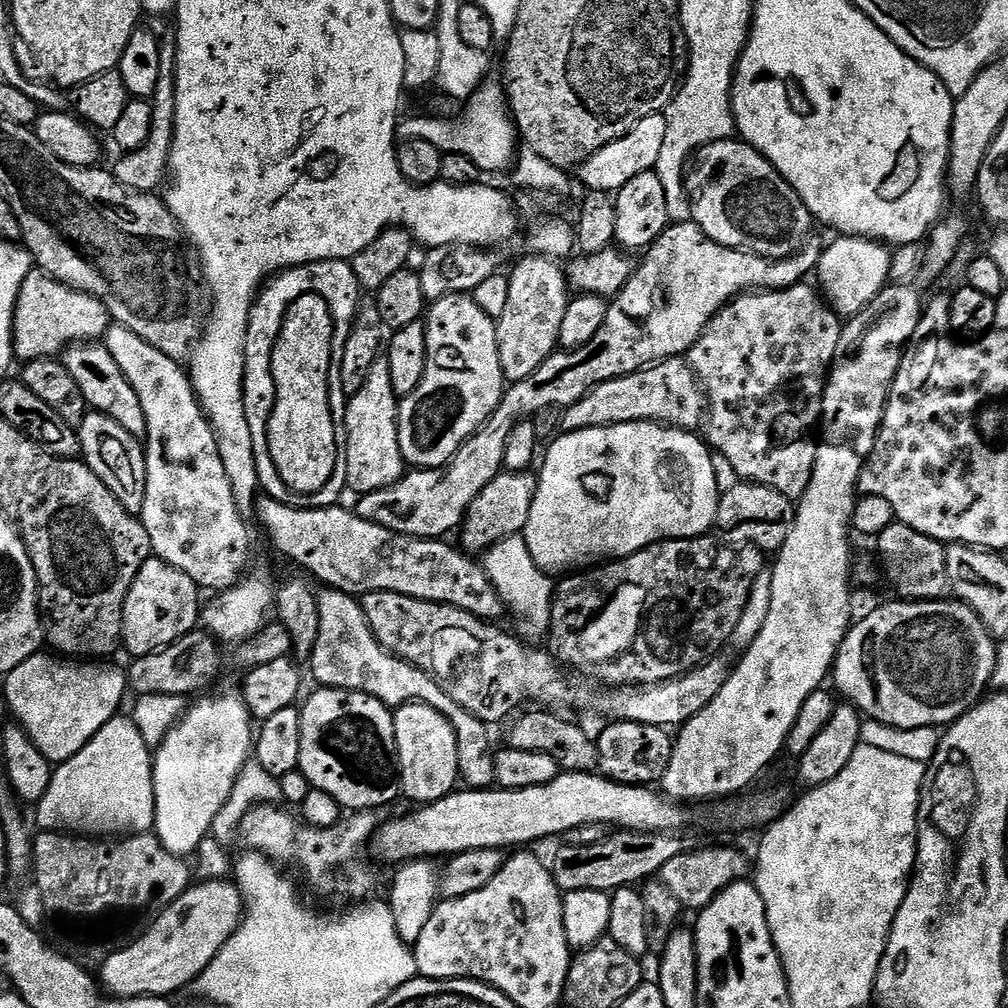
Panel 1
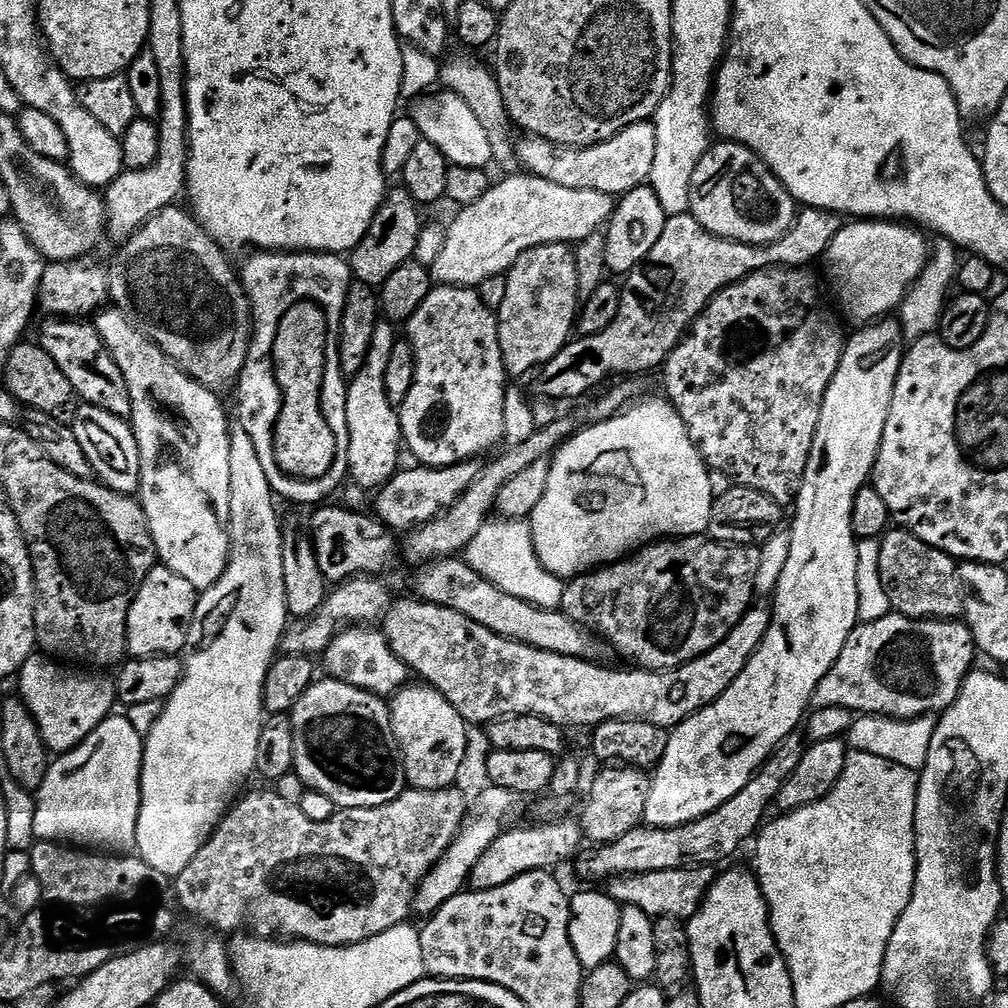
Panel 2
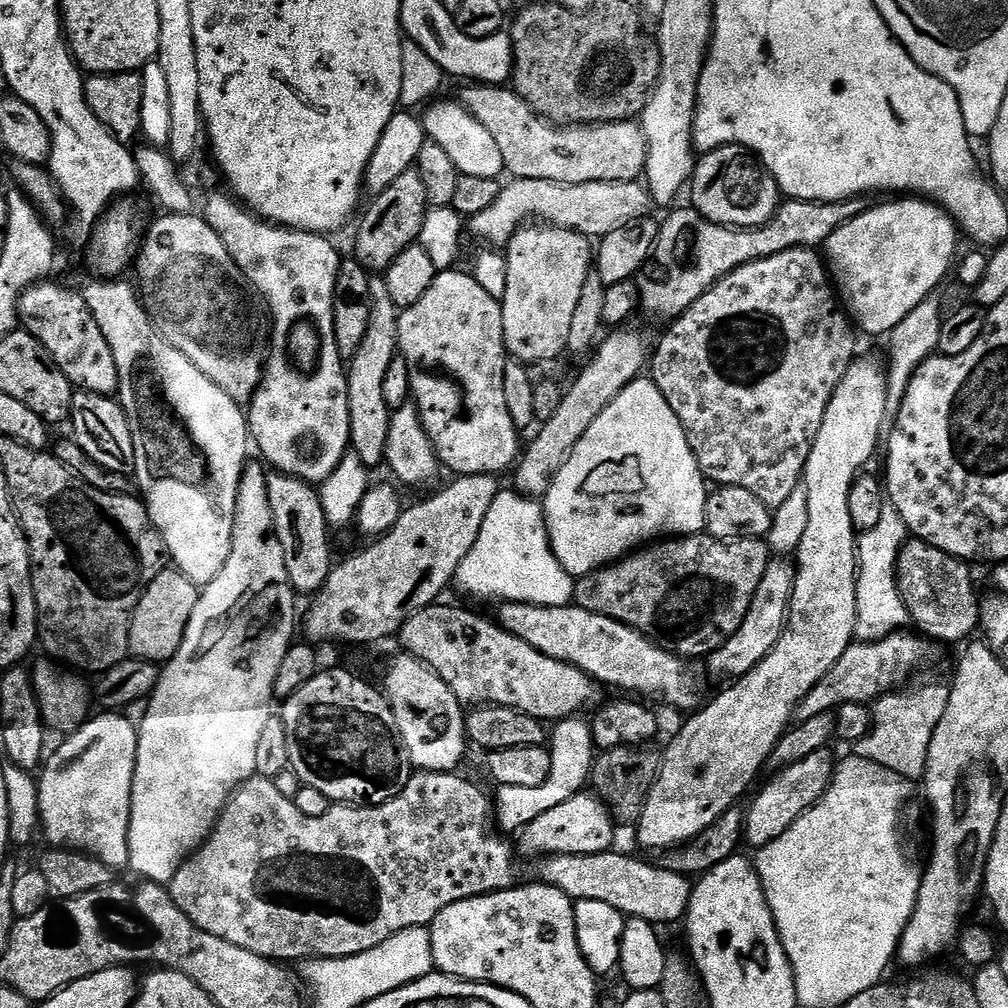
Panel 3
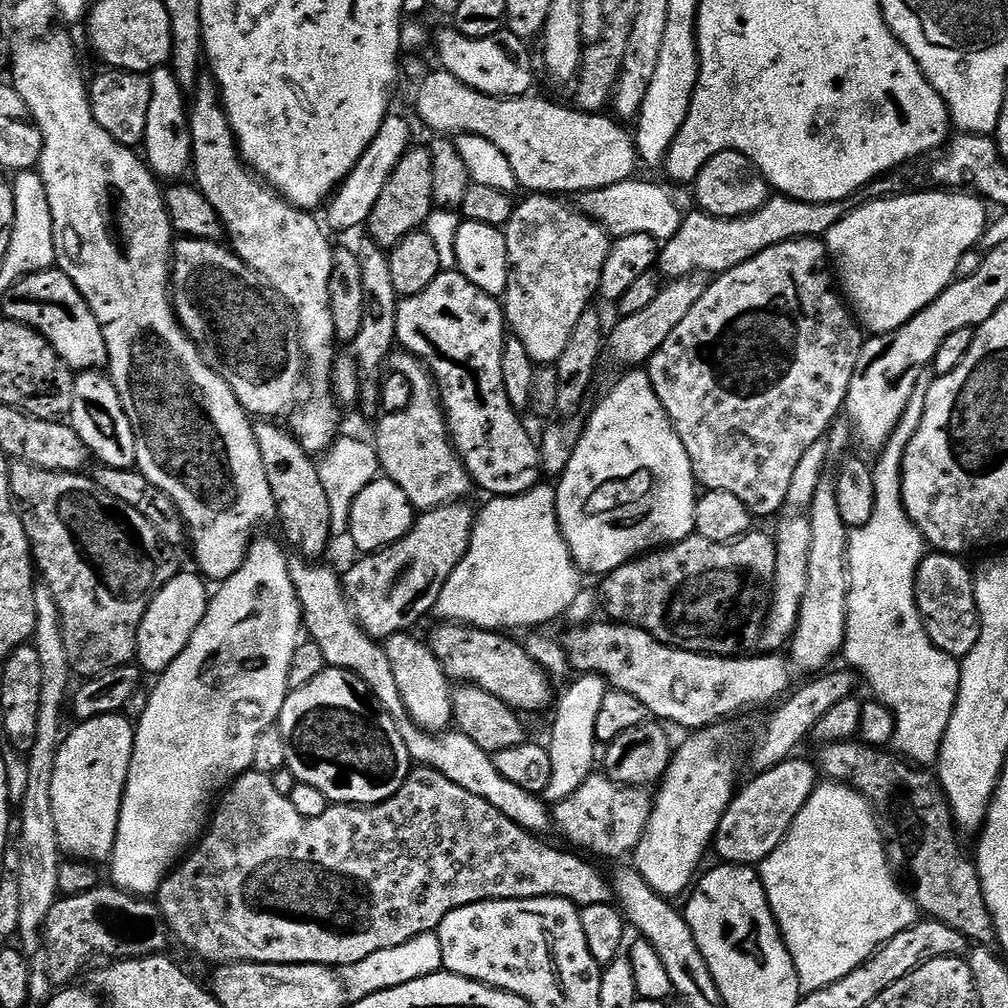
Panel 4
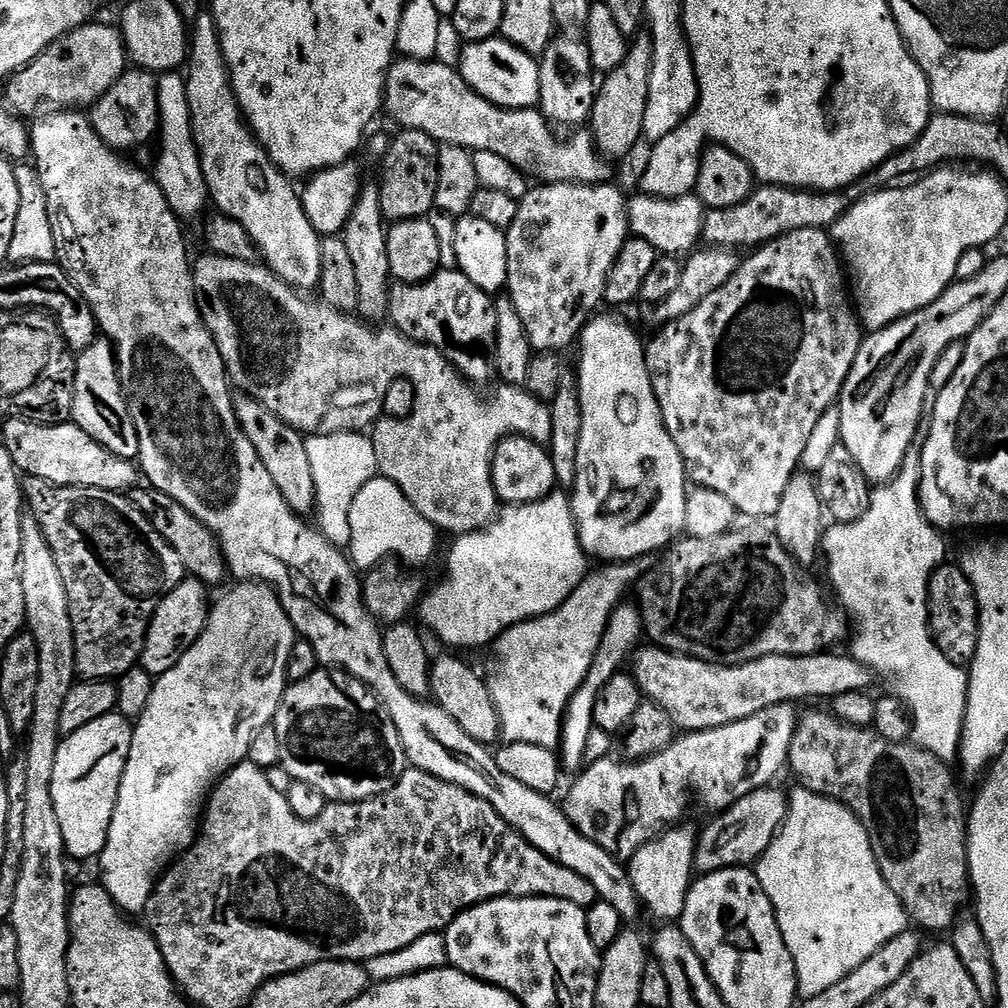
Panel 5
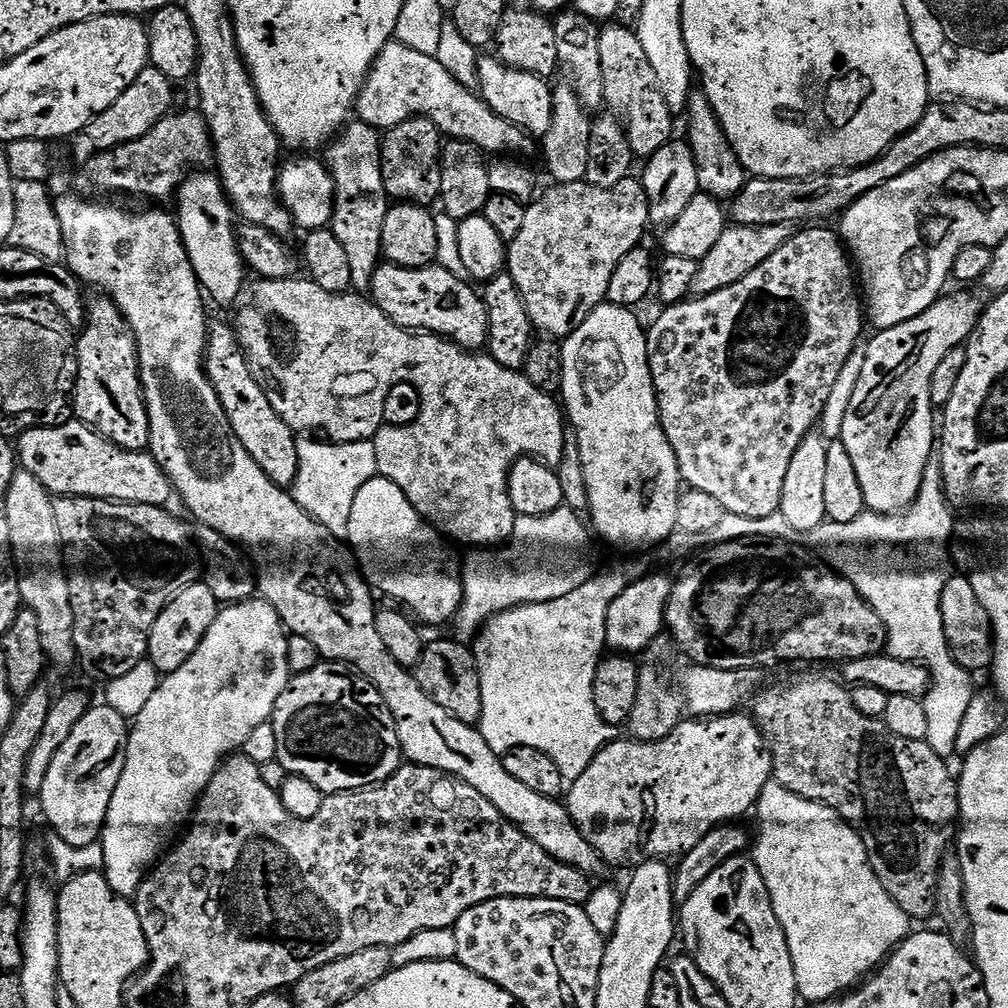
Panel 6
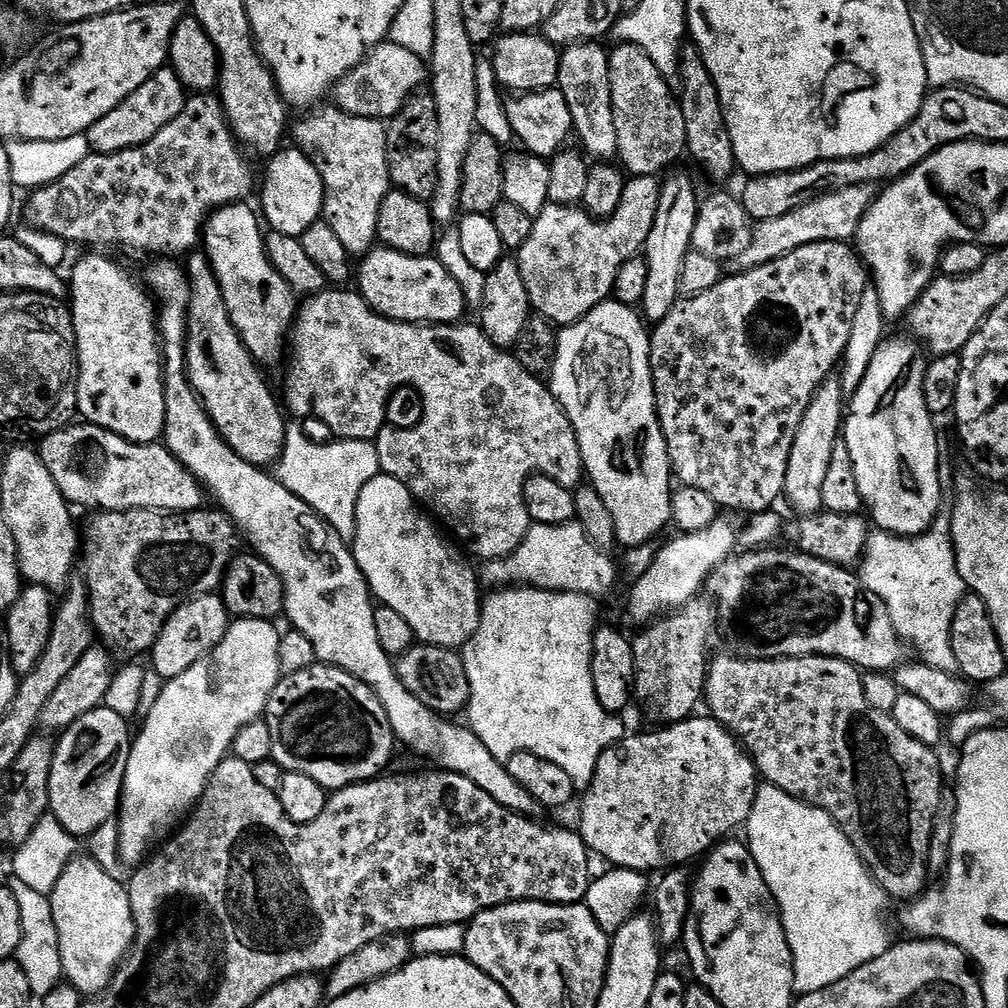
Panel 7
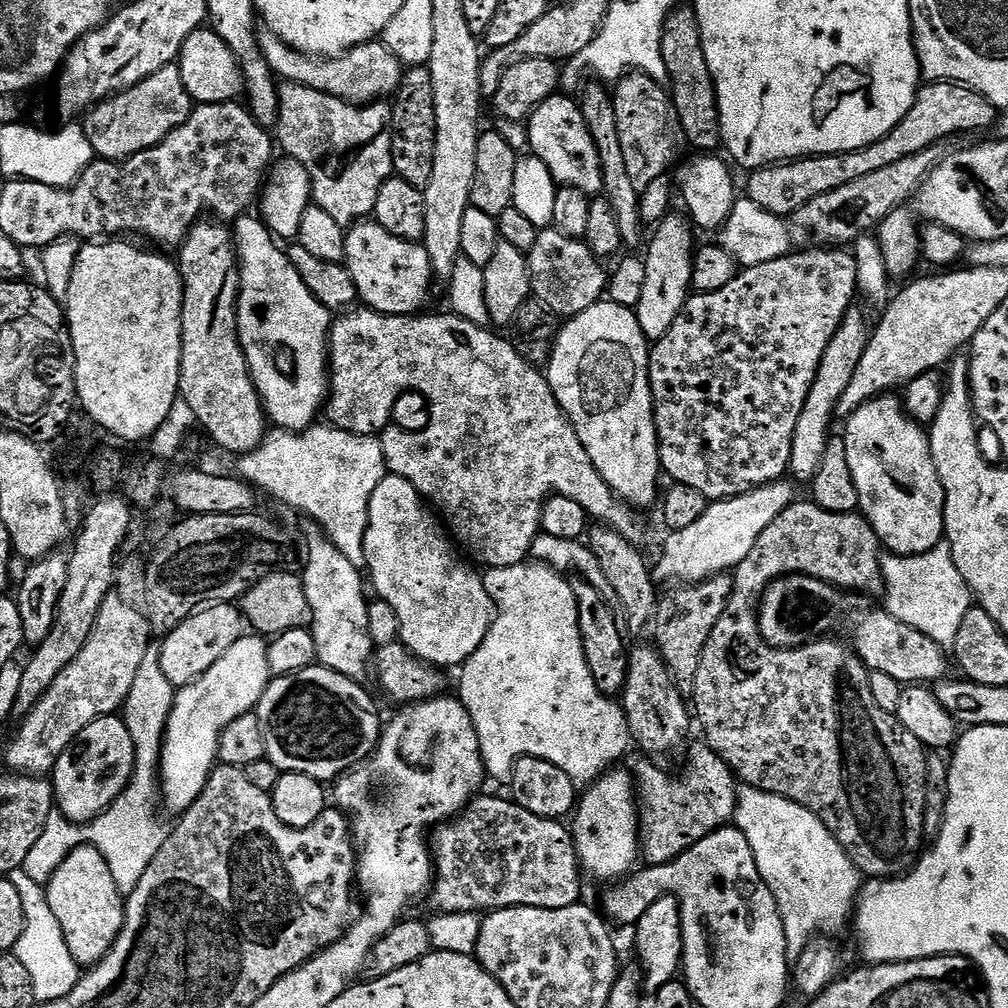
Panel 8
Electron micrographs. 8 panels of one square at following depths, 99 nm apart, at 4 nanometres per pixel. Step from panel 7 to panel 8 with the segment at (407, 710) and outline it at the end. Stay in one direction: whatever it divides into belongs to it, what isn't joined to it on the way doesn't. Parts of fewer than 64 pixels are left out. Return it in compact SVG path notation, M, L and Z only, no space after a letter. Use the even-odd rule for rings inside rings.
M319 539L313 542L308 565L302 571L310 613L310 631L316 639L316 659L323 667L351 680L364 682L367 676L369 679L370 661L374 656L372 636L368 633L369 601L364 600L366 580L361 569L347 561L331 540Z

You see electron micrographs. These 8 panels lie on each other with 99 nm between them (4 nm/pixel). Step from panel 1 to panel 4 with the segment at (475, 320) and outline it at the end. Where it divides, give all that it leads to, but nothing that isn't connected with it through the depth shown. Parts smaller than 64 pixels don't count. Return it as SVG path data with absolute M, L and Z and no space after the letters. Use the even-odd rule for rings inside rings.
M459 270L441 271L440 276L434 278L434 282L430 282L430 286L426 286L426 290L422 290L422 294L405 296L401 299L400 309L398 310L396 339L399 347L410 355L415 356L434 377L440 402L443 405L444 415L447 416L451 441L455 445L457 455L464 461L468 475L472 477L472 483L477 489L481 488L482 491L489 492L487 495L492 498L497 496L517 496L523 492L530 491L531 488L535 488L537 484L541 483L542 465L537 441L534 439L534 436L532 440L527 426L520 421L521 413L512 405L510 398L506 398L506 386L502 382L502 354L504 353L504 341L506 339L506 321L504 318L504 309L497 297L478 290L478 286L474 286L474 282L470 282Z

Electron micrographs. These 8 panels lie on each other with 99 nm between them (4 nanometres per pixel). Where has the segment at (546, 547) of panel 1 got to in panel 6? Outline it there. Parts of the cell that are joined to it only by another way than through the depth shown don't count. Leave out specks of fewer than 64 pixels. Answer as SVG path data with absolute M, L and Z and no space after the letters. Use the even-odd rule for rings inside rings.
M605 302L589 314L582 326L567 336L562 344L564 369L560 392L567 423L578 438L582 454L586 491L590 493L590 524L595 535L620 548L648 550L648 547L651 549L663 544L677 531L682 481L674 450L660 425L656 391L648 365L648 337L645 325L640 325L636 314Z

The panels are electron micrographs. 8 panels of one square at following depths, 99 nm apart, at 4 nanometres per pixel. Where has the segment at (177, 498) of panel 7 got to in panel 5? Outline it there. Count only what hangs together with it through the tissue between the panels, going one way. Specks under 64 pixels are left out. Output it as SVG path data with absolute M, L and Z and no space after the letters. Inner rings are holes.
M9 416L3 423L2 439L6 442L6 450L10 450L10 458L25 477L42 478L58 486L97 488L121 494L137 487L137 465L118 454L110 454L110 450L94 442L94 438L76 424L42 424L22 416Z

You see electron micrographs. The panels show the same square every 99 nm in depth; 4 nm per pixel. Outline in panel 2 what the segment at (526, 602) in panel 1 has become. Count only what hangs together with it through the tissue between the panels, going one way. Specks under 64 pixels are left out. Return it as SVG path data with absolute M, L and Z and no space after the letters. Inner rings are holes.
M489 518L482 530L474 534L462 556L471 568L494 582L494 586L506 590L506 594L514 594L514 598L522 598L539 608L560 608L565 581L545 570L534 548L532 526L527 519Z

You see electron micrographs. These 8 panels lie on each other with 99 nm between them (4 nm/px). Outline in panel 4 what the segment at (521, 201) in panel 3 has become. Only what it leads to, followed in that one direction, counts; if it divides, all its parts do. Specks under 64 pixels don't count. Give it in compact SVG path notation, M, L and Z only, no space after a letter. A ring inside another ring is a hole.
M633 178L614 186L585 192L579 197L579 207L616 238L630 234L650 234L658 242L674 238L682 219L682 211L676 205L675 198L662 185L640 179Z

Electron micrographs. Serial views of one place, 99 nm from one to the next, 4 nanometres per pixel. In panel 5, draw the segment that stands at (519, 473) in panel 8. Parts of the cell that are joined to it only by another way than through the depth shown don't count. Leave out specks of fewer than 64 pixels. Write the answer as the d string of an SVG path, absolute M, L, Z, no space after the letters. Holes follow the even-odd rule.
M207 254L200 261L195 261L192 270L192 281L196 287L196 295L200 305L200 314L204 317L204 325L210 330L214 342L218 346L218 354L222 354L224 368L228 372L228 379L245 396L253 396L262 406L266 406L282 422L286 422L291 428L298 429L302 434L314 434L325 436L328 433L340 432L358 432L367 431L368 426L372 425L374 420L383 415L386 393L394 379L392 374L396 370L404 372L404 379L410 381L415 388L416 400L415 409L406 419L390 419L381 417L380 422L372 430L372 445L375 446L376 465L379 473L396 485L407 496L407 500L422 514L441 533L463 534L465 532L476 532L479 528L484 528L491 524L498 515L498 497L494 490L492 481L492 459L496 453L496 448L508 436L524 436L527 440L537 442L547 442L552 430L552 410L545 401L534 398L529 394L527 388L514 388L511 386L500 386L493 396L488 396L483 400L479 396L477 389L468 383L468 380L461 372L456 371L456 367L442 355L436 348L431 348L428 344L418 344L396 331L392 326L380 326L375 332L371 323L365 322L359 315L339 312L334 310L328 304L319 299L307 300L303 291L297 290L292 285L287 284L285 280L280 280L263 263L257 262L238 262L234 258L226 258L215 254Z

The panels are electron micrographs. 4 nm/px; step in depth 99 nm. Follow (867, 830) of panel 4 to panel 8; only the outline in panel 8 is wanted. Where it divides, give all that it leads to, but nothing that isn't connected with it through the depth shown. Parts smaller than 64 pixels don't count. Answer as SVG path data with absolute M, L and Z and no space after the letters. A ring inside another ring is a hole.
M744 786L739 789L736 798L734 824L739 832L746 834L746 842L750 842L750 850L754 850L754 862L758 862L758 874L762 874L770 894L774 894L778 902L782 926L786 930L789 957L799 958L805 948L817 939L815 936L819 932L840 932L847 924L849 927L862 887L862 874L846 850L842 850L834 834L826 830L826 826L813 812L778 794Z

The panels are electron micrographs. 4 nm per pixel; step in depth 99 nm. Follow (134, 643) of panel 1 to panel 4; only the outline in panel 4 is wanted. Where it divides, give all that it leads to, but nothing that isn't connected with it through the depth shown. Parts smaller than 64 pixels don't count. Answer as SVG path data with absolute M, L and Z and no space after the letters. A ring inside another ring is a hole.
M177 571L176 575L170 578L170 582L163 584L148 603L148 609L138 630L135 658L135 663L145 673L163 674L174 662L174 658L178 658L178 654L186 650L190 638L194 638L194 630L198 630L206 614L210 588L208 592L209 585L205 577L192 572Z

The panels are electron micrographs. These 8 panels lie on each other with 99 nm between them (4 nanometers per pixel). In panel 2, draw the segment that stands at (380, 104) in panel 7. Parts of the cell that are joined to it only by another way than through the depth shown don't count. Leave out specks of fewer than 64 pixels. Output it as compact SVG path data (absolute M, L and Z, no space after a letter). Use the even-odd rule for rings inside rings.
M652 122L632 124L614 138L589 148L571 148L531 134L525 137L519 141L518 151L521 165L531 175L558 182L558 186L598 190L613 198L649 183L658 146L656 126Z

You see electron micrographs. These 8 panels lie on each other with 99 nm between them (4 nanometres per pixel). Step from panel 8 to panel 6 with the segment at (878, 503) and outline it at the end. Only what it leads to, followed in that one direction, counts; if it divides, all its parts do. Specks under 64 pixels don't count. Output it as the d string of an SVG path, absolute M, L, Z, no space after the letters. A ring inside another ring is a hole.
M956 291L960 292L953 296L941 295L925 312L918 314L918 318L877 331L876 337L864 348L866 362L862 362L862 375L858 377L854 398L850 398L850 410L846 410L846 422L842 422L838 439L846 446L854 462L865 509L881 514L899 514L909 508L920 493L924 472L933 459L934 445L938 440L938 416L930 398L930 378L934 376L938 362L971 336L982 311L982 304L972 300L968 293L971 291Z

